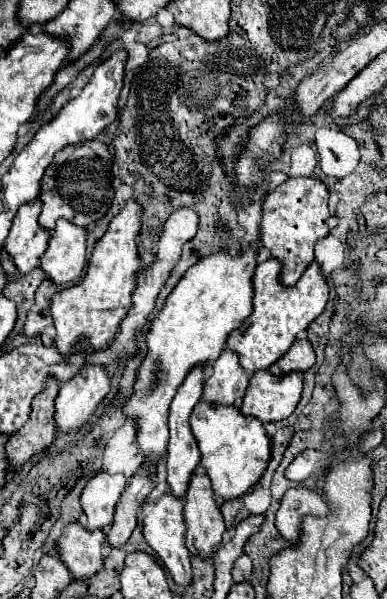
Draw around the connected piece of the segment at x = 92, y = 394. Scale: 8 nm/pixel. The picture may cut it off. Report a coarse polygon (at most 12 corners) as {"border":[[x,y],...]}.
{"border":[[84,365],[56,397],[56,425],[76,431],[110,391],[104,367]]}

